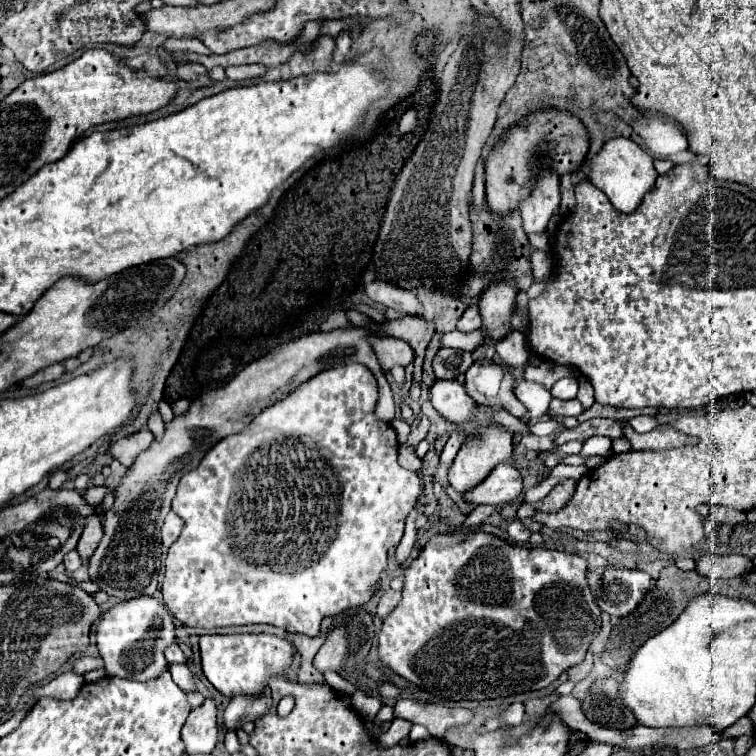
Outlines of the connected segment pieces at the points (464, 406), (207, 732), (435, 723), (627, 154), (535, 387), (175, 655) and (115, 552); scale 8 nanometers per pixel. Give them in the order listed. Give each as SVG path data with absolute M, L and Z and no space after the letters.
M436 379L430 387L430 401L442 417L458 425L472 419L472 411L476 411L476 403L456 379Z
M204 699L200 707L190 711L182 727L182 741L186 745L186 753L212 753L212 749L216 747L216 737L216 703L212 699Z
M400 699L394 705L394 719L408 719L430 731L432 737L444 737L450 727L464 727L472 721L468 709L443 704L418 703L410 699Z
M614 137L606 141L602 149L590 159L588 179L606 193L606 197L618 211L628 213L628 211L634 211L636 203L640 203L640 199L650 191L650 187L658 177L652 161L654 159L644 149L640 149L632 139Z
M520 381L516 387L516 397L526 405L527 414L521 419L521 422L528 424L533 418L539 418L548 411L550 405L550 391L540 385L540 383L532 383L532 381Z
M172 643L172 645L166 647L166 659L168 659L170 665L172 663L184 663L186 661L186 657L184 657L184 653L182 653L182 649L180 649L178 643Z
M342 327L328 333L316 331L278 345L258 361L246 365L226 385L202 393L186 413L176 415L170 423L166 423L164 433L136 457L132 467L128 467L114 491L114 505L104 511L104 535L88 559L88 575L92 583L96 583L100 591L118 599L154 595L162 569L162 525L170 513L170 503L182 473L192 471L216 441L242 431L244 425L258 415L258 411L286 397L294 387L314 377L318 371L348 363L362 363L374 373L380 387L376 417L392 421L392 389L380 371L376 353L368 341L368 331L364 327Z

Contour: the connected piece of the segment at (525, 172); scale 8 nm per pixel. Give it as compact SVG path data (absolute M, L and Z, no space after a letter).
M538 109L506 129L486 159L486 199L494 213L506 215L518 209L520 201L530 193L530 167L534 155L538 151L550 153L550 149L556 155L560 175L576 171L578 163L582 163L588 153L588 133L582 121L562 109Z

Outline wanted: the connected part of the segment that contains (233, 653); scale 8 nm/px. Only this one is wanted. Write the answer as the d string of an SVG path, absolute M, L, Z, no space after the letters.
M202 635L202 671L206 679L226 697L244 695L244 693L262 693L268 685L270 675L286 675L286 669L292 663L294 651L286 639L276 635Z

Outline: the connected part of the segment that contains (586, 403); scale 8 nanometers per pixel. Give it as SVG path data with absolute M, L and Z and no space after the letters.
M581 378L579 381L577 399L581 402L585 410L589 409L595 403L593 387L585 378Z

